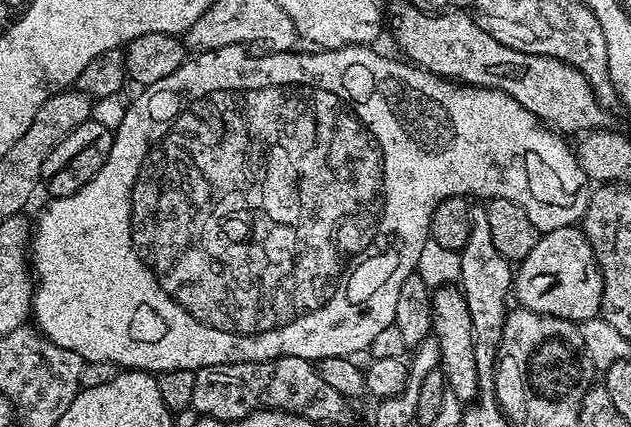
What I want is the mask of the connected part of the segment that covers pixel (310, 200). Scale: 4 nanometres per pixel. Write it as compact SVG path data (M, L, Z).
M353 44L347 48L327 48L325 50L306 50L310 52L268 52L255 54L247 50L243 45L224 46L216 50L208 50L191 55L180 66L180 70L172 70L168 78L164 78L155 84L147 84L141 89L142 92L134 100L134 105L127 110L119 122L118 128L113 129L114 141L112 150L100 166L100 170L83 188L76 190L71 196L56 196L49 202L50 205L38 216L37 222L32 228L32 272L36 277L34 289L32 320L39 332L47 336L56 346L64 346L64 350L72 350L81 360L92 362L112 362L122 370L137 370L157 374L168 370L188 370L194 372L199 368L208 366L220 366L221 364L259 364L265 360L275 360L281 356L295 356L304 358L311 362L317 362L324 358L336 358L337 356L357 357L357 352L365 353L371 342L380 334L380 330L391 327L396 318L396 301L400 294L400 286L404 286L404 278L415 275L420 262L420 250L430 239L430 223L432 214L440 202L444 202L453 196L470 198L470 195L483 196L483 201L489 202L496 198L504 198L508 202L516 202L524 214L528 214L528 222L538 228L539 233L551 232L557 228L568 228L577 225L582 215L586 213L586 207L590 201L590 192L578 192L582 184L587 183L586 174L578 164L578 158L573 147L565 144L563 137L555 129L547 126L538 117L532 115L516 98L504 94L495 88L475 88L472 84L463 84L456 80L438 76L429 69L415 66L405 59L393 60L390 56L381 56L370 46Z

